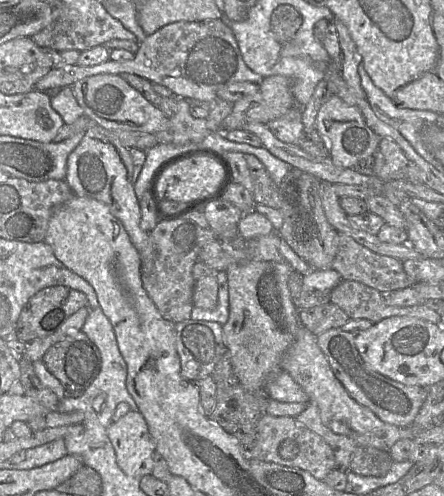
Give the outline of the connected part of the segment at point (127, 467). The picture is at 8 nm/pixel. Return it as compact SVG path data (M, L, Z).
M129 411L107 429L119 468L128 476L152 475L156 445L139 411Z

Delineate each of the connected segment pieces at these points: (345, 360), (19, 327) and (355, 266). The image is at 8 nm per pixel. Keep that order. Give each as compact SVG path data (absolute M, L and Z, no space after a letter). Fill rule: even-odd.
M332 328L319 334L316 342L335 377L357 403L367 407L383 422L397 427L408 427L414 422L426 399L427 388L405 385L374 371L357 350L355 336L341 328Z
M50 286L33 295L18 318L14 338L29 343L54 333L70 316L88 307L87 296L67 286Z
M345 234L340 235L338 251L332 268L341 275L343 280L360 282L383 294L414 285L414 281L406 274L400 260L377 254Z

